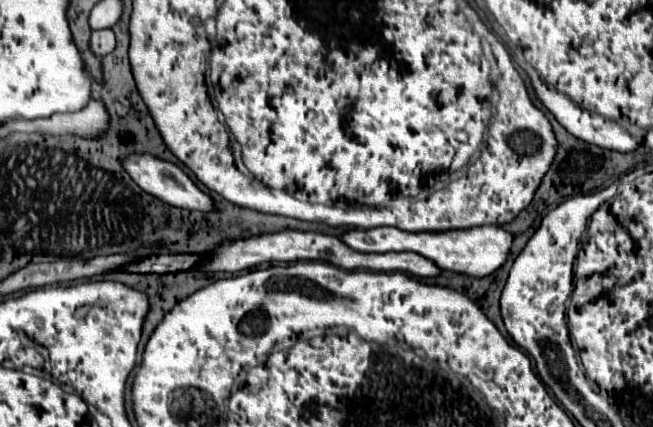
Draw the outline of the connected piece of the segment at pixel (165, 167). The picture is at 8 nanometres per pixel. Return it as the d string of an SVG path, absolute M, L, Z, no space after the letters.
M130 155L124 161L124 169L134 179L134 183L140 185L146 193L158 197L160 201L164 201L172 207L180 207L180 209L188 209L188 211L200 211L200 213L208 213L208 209L212 209L210 195L200 191L198 185L194 185L194 181L178 165L174 165L170 161L158 159L154 155Z

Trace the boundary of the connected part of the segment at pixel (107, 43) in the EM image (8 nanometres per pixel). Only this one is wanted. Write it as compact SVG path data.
M100 29L100 31L94 31L92 33L90 47L92 47L92 51L98 57L104 57L104 55L112 53L114 51L114 45L116 45L116 37L114 37L114 31L112 29Z

